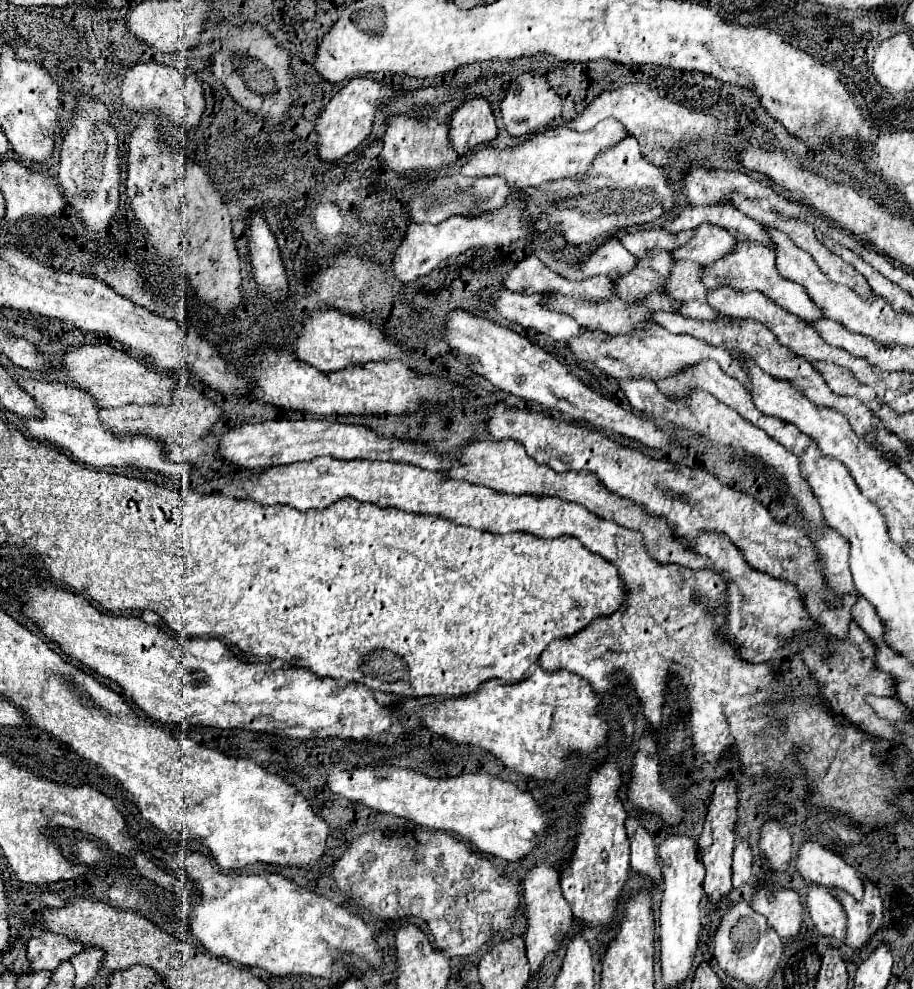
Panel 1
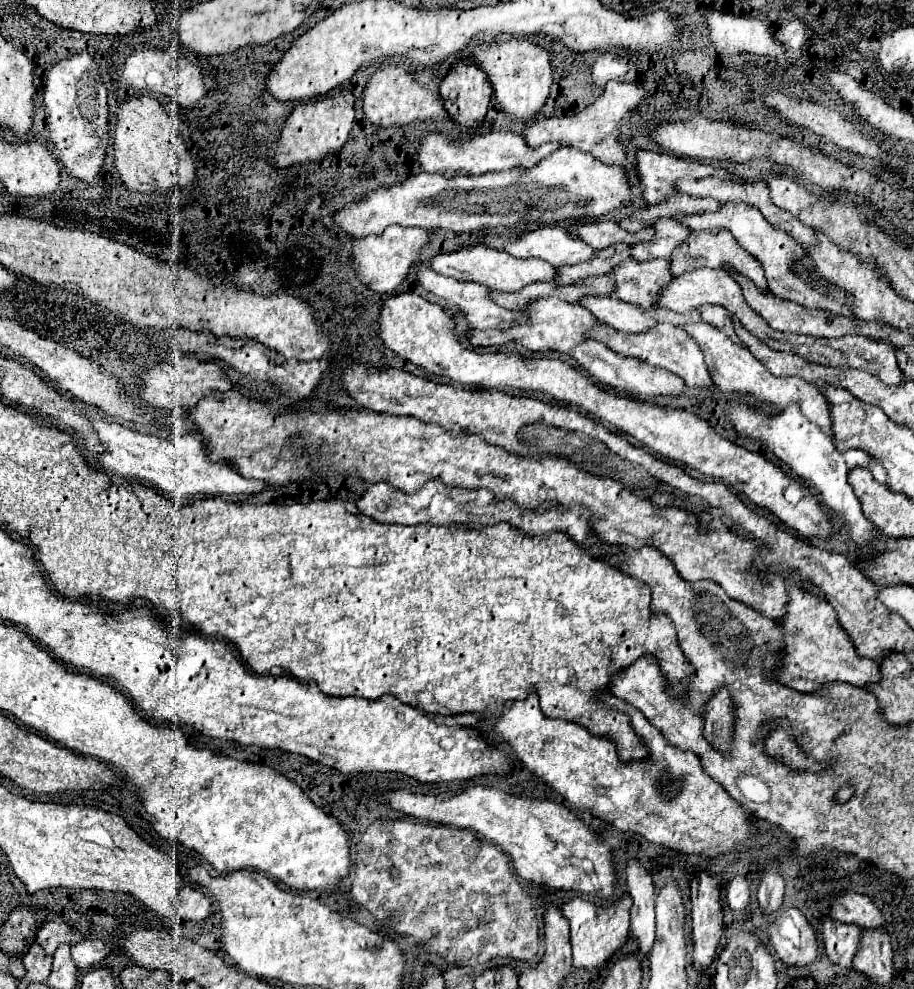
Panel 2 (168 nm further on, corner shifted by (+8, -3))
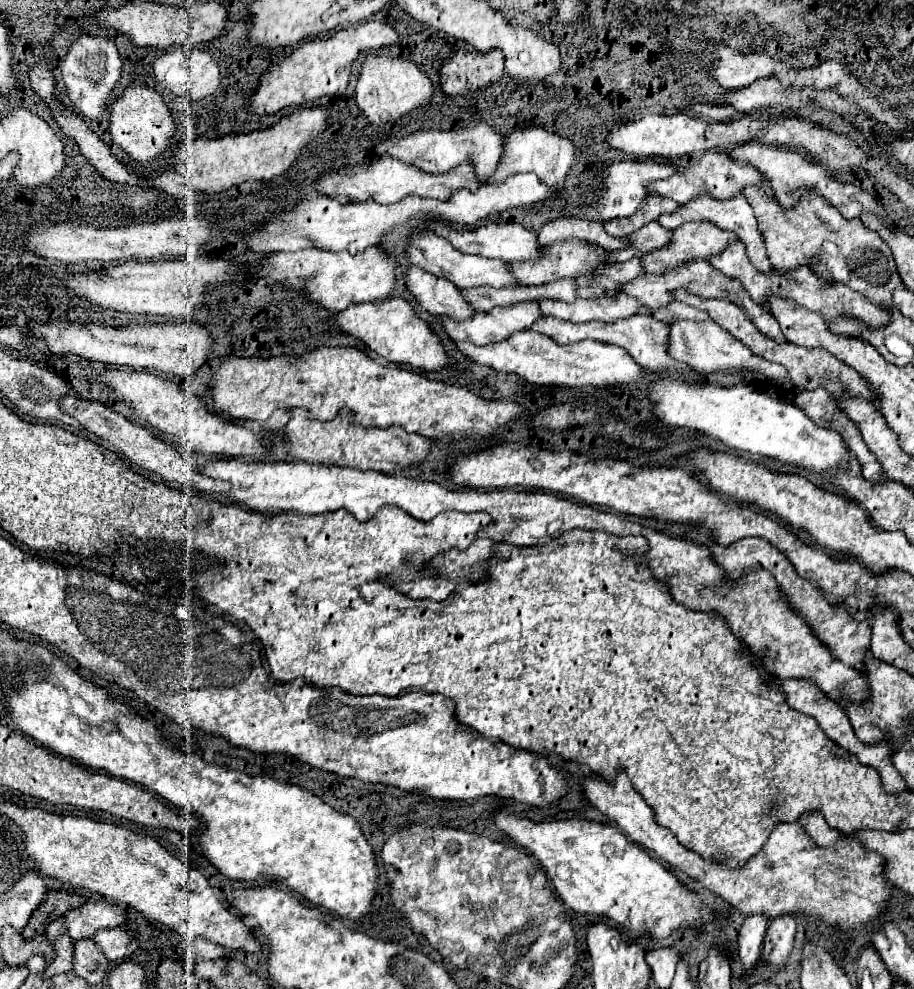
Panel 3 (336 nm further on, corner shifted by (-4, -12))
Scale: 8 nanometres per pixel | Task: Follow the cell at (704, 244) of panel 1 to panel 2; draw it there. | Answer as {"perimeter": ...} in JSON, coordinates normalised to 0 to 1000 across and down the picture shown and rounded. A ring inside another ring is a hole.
{"perimeter":[[[720,220],[713,231],[718,233],[718,239],[707,245],[700,247],[698,251],[707,253],[707,263],[716,263],[716,261],[726,261],[731,263],[733,257],[737,255],[737,251],[748,245],[748,241],[753,241],[755,233],[751,229],[746,229],[744,224],[735,222],[735,220]]]}

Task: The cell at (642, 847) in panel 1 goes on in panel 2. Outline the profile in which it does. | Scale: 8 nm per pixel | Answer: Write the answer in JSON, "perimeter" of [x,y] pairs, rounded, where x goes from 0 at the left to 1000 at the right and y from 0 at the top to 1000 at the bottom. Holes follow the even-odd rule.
{"perimeter":[[[696,870],[687,872],[685,896],[691,908],[689,920],[689,946],[698,952],[700,965],[709,967],[716,957],[718,944],[718,922],[716,922],[716,892],[713,884],[707,882]]]}

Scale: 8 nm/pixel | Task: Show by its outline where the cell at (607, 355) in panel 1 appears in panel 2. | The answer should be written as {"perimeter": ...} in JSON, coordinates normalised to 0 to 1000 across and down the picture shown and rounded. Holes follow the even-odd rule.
{"perimeter":[[[591,301],[582,307],[578,307],[578,311],[573,313],[573,317],[578,320],[578,326],[575,328],[565,328],[560,332],[538,332],[538,334],[512,334],[510,336],[510,342],[512,346],[519,350],[519,352],[525,352],[525,350],[536,350],[536,348],[558,348],[558,346],[567,346],[571,348],[573,352],[582,354],[582,356],[608,356],[608,358],[619,358],[626,354],[626,350],[630,350],[635,344],[641,344],[641,334],[646,334],[648,330],[652,328],[659,328],[654,326],[652,322],[648,322],[648,317],[643,317],[643,313],[639,313],[637,309],[632,307],[621,307],[613,301]]]}

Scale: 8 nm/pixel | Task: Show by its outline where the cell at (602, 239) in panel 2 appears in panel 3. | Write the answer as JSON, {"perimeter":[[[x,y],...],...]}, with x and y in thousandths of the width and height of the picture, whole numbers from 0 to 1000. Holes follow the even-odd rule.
{"perimeter":[[[613,219],[600,228],[593,230],[589,236],[589,244],[595,250],[602,250],[611,244],[643,244],[650,248],[656,248],[659,252],[685,252],[687,242],[674,242],[661,234],[661,225],[656,223],[643,223],[643,221],[630,221],[630,219]]]}

